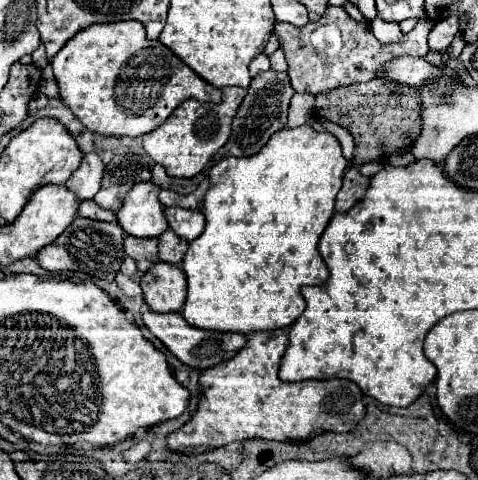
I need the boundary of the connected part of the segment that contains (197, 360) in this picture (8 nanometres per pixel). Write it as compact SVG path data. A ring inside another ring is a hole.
M146 311L142 319L144 319L144 325L154 333L154 337L158 337L184 365L194 369L210 369L220 361L226 361L232 355L236 355L238 349L242 349L242 345L246 343L246 335L242 333L220 333L220 331L192 327L180 313Z

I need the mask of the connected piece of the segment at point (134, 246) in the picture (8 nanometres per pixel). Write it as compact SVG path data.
M126 235L124 251L136 261L142 273L158 263L158 241L156 239L138 239L138 237Z

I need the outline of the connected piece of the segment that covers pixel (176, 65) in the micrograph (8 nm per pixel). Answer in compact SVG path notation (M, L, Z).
M120 21L120 23L98 23L86 27L78 37L72 37L52 59L54 77L58 81L60 97L64 105L92 131L104 137L138 137L144 135L158 125L162 125L168 115L186 99L220 101L220 91L196 77L196 73L176 57L168 47L160 41L150 41L144 35L144 27L138 21Z

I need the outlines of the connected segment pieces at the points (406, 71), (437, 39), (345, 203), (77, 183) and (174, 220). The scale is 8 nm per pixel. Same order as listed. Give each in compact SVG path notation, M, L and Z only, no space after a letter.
M398 57L394 61L390 61L390 65L386 65L386 75L384 79L390 83L404 83L410 87L420 87L424 85L428 79L436 77L440 73L440 69L432 67L430 63L426 63L424 59L418 57Z
M450 15L450 17L438 21L436 27L428 35L430 49L444 51L452 43L452 39L454 39L456 33L458 33L458 17L456 15Z
M350 167L344 175L342 189L336 197L336 209L334 211L346 213L362 197L362 191L366 191L366 187L368 187L368 177L362 177L356 167Z
M86 153L76 173L66 181L68 191L76 193L78 199L92 199L100 189L104 163L96 153Z
M168 207L164 211L170 229L178 233L178 237L186 241L194 241L202 231L204 231L204 215L202 211L192 211L192 209L182 209L182 207Z

